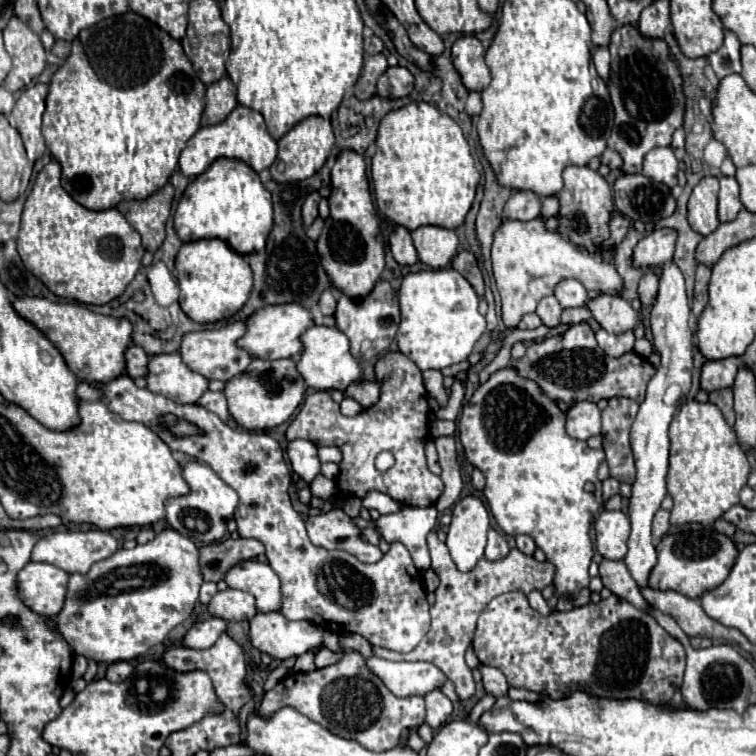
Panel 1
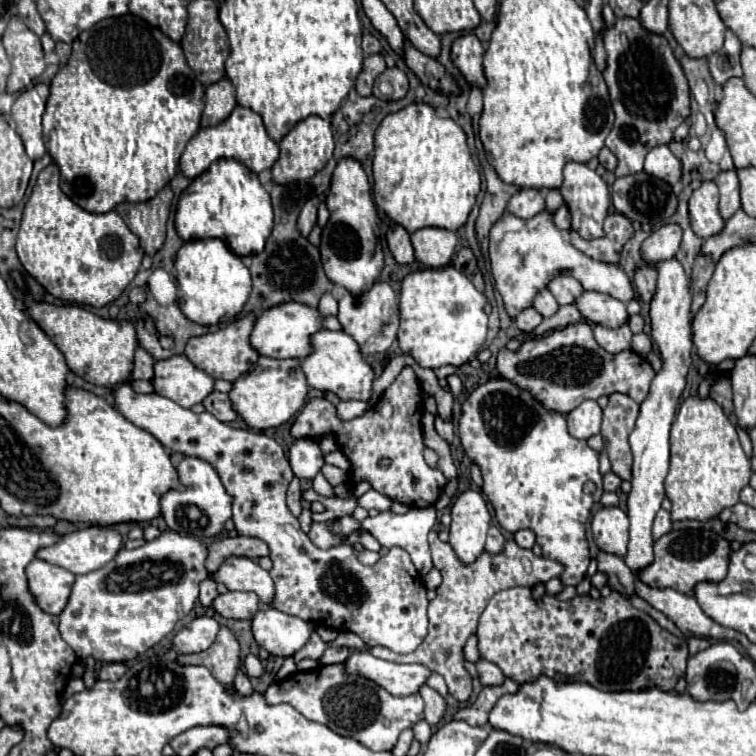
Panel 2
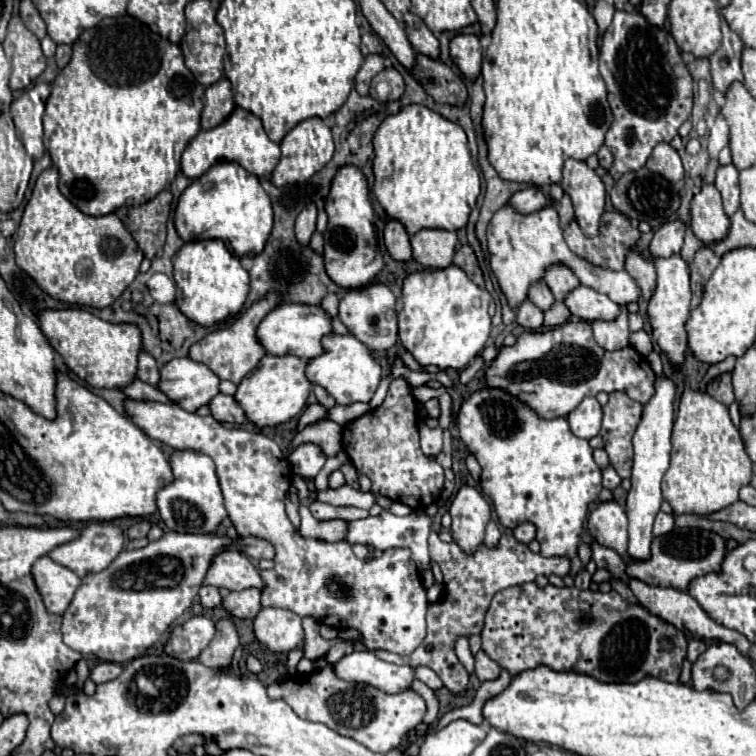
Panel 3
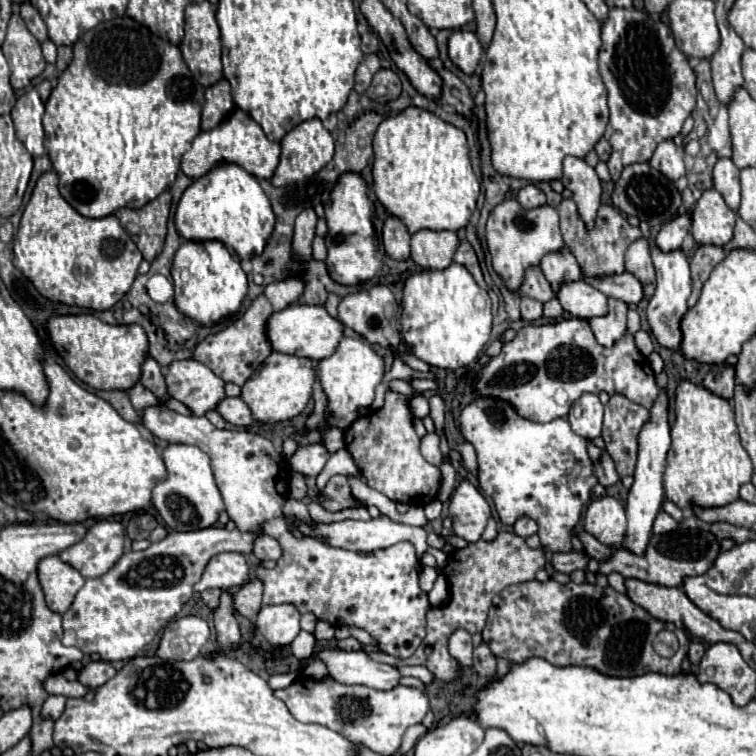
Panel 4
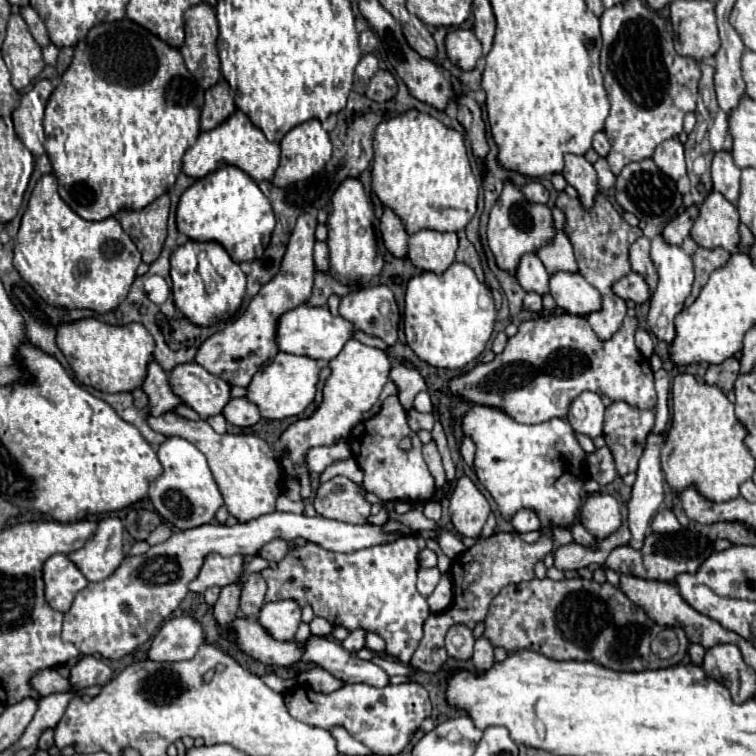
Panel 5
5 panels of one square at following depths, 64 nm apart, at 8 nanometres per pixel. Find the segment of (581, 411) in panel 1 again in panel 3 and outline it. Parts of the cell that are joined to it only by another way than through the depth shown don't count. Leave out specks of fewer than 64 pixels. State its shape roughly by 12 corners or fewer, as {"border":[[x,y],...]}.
{"border":[[584,398],[568,414],[574,436],[590,440],[600,432],[602,408]]}

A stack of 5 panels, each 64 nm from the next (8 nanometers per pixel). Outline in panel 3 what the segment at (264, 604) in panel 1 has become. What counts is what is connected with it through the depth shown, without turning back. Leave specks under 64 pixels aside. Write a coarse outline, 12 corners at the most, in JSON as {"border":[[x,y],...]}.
{"border":[[242,552],[214,558],[204,584],[228,590],[266,582]]}

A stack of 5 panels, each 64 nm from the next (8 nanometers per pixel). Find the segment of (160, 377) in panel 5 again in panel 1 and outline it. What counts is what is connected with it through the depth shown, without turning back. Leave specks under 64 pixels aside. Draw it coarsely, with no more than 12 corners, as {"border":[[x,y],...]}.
{"border":[[130,344],[124,352],[126,374],[146,376],[148,354]]}

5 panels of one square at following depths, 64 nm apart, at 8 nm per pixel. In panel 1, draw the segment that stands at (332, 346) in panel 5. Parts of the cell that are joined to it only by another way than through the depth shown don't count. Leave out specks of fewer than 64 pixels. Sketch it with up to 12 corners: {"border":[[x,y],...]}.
{"border":[[298,304],[246,318],[238,346],[250,358],[298,358],[314,322]]}

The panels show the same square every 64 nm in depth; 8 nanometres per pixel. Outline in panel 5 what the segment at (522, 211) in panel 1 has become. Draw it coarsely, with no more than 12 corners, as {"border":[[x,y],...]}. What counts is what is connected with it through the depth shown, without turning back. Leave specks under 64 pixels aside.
{"border":[[540,182],[522,188],[524,198],[534,204],[548,202],[548,190]]}

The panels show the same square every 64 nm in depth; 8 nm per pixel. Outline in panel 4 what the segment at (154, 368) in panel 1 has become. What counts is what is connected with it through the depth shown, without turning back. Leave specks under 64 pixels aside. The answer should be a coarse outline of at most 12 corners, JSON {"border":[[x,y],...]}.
{"border":[[192,358],[172,362],[168,394],[196,416],[226,396],[224,380]]}

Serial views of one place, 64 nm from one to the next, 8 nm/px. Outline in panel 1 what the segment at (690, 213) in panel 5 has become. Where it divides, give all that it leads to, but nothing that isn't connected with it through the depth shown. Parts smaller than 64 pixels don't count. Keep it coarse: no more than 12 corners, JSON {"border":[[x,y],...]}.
{"border":[[654,230],[632,254],[634,268],[654,268],[672,260],[676,232]]}

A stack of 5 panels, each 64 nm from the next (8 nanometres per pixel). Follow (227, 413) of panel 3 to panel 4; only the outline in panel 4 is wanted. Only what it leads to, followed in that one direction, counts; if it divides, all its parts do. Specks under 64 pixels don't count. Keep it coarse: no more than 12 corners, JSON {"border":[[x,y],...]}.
{"border":[[222,398],[216,412],[234,426],[254,422],[240,398]]}

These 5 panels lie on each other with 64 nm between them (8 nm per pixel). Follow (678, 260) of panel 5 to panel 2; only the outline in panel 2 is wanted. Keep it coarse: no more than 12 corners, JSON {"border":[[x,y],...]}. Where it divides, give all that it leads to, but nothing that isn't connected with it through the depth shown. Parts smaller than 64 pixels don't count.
{"border":[[662,260],[650,302],[662,354],[630,434],[626,566],[654,562],[670,426],[692,364],[690,286]]}

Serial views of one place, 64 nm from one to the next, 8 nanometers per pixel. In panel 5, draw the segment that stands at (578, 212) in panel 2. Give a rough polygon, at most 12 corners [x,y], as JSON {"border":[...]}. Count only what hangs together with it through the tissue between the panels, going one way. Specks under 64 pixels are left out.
{"border":[[566,154],[564,180],[590,210],[598,194],[596,170],[584,156]]}

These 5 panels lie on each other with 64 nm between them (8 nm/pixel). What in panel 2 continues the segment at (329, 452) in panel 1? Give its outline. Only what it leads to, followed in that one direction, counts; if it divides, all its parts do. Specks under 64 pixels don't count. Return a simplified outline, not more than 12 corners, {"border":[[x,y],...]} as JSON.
{"border":[[340,450],[324,454],[328,464],[350,470],[346,456]]}

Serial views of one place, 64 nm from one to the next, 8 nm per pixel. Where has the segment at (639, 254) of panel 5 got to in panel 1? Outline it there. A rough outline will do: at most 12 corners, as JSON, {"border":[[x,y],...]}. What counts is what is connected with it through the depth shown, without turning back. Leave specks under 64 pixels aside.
{"border":[[642,276],[638,294],[642,306],[654,304],[658,294],[658,276]]}

